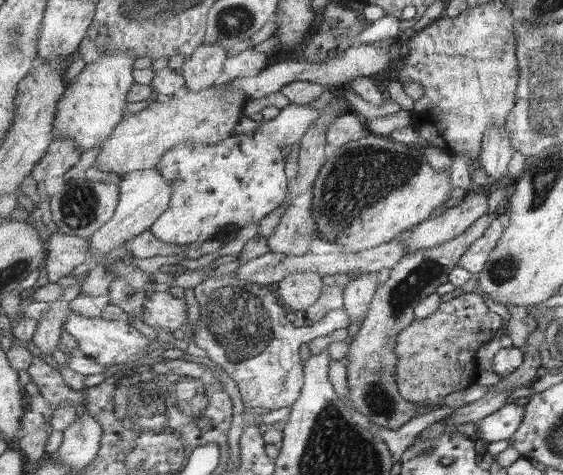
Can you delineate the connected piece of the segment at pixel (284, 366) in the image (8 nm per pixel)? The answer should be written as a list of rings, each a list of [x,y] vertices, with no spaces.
[[[235,272],[201,282],[194,288],[194,294],[200,307],[195,343],[236,382],[243,405],[262,411],[289,408],[301,396],[305,386],[301,362],[304,344],[351,326],[349,311],[344,306],[331,310],[312,325],[293,326],[293,321],[289,322],[285,316],[287,307],[279,304],[279,298],[267,285],[245,281]]]

